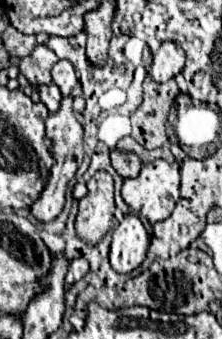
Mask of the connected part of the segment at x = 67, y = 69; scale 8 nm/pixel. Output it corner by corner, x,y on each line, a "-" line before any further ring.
60,59
54,67
52,67
52,79
54,83
58,85
58,89
62,91
62,95
70,95
72,89
76,87
78,83
78,77
76,77
76,71
74,71
74,65
66,59

